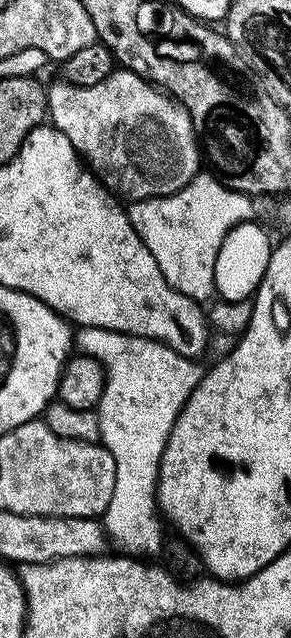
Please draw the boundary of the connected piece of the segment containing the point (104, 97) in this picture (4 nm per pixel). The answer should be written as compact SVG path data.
M124 68L114 69L111 76L107 76L107 80L103 80L103 84L91 84L90 86L72 86L70 82L57 80L54 86L48 87L49 95L49 113L52 125L56 126L59 132L63 132L63 136L67 136L67 140L71 140L71 144L81 155L82 159L87 163L90 170L97 175L100 182L111 191L116 192L122 199L129 198L133 202L144 202L147 198L162 198L168 194L177 194L179 191L203 170L203 151L197 141L197 133L193 127L191 116L183 107L178 104L175 98L169 97L164 89L158 88L152 82L146 82L145 79L139 77L135 72Z

